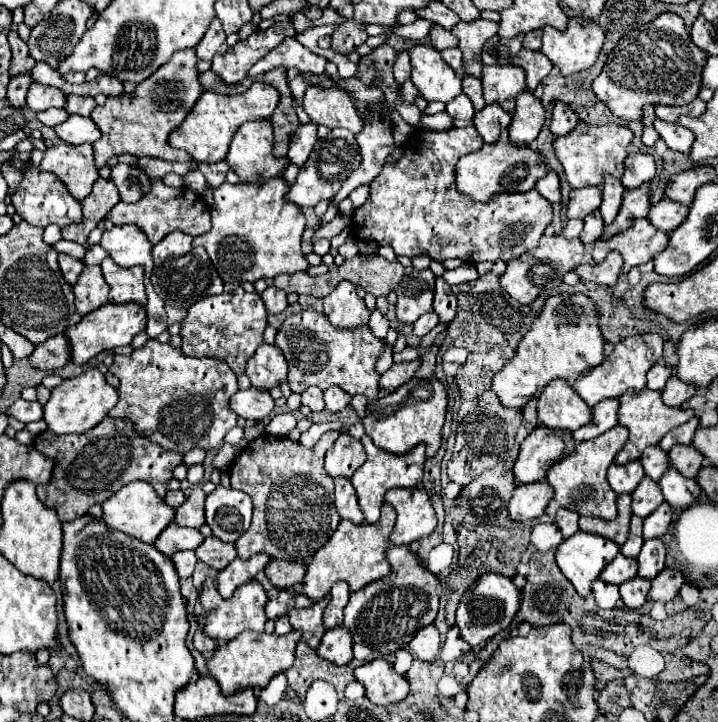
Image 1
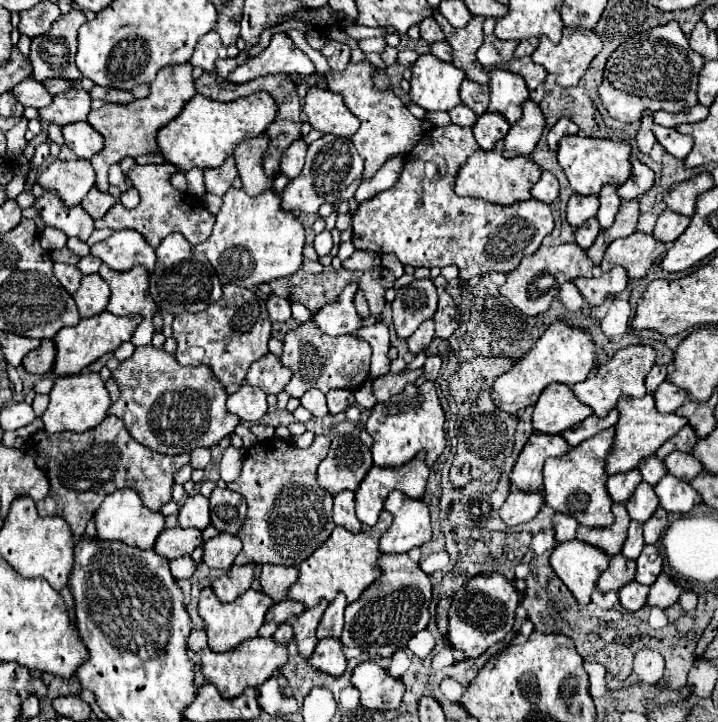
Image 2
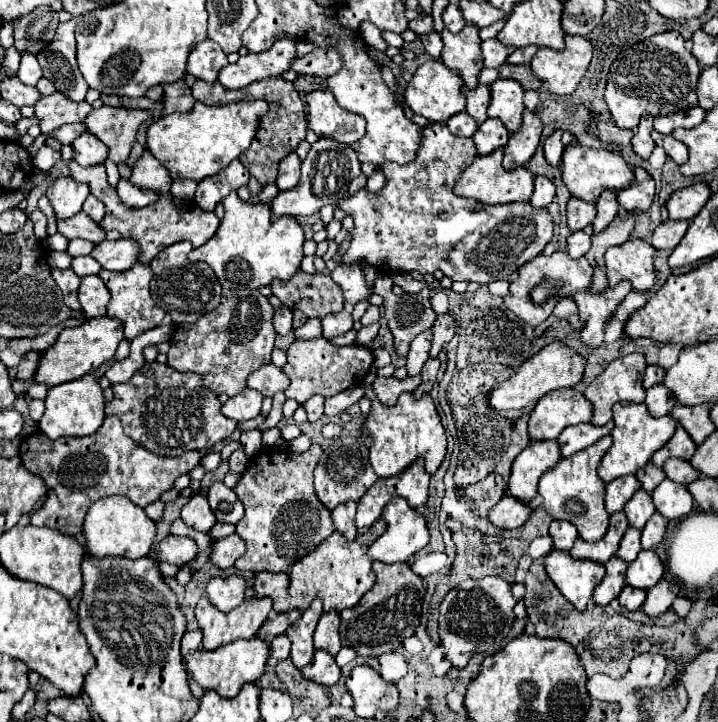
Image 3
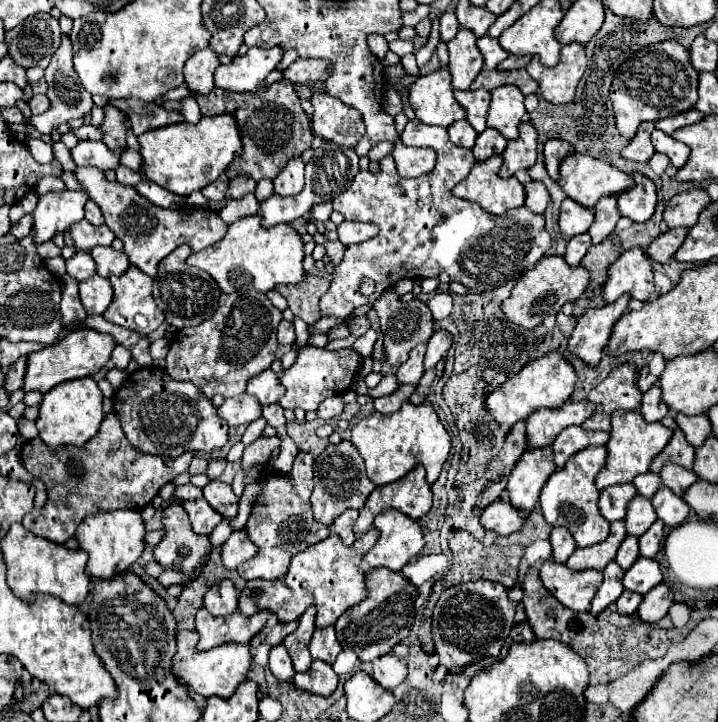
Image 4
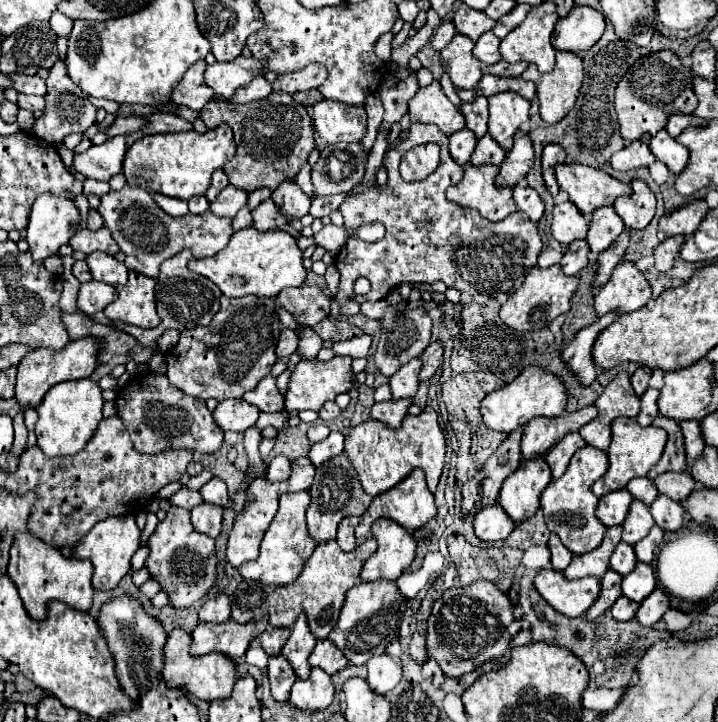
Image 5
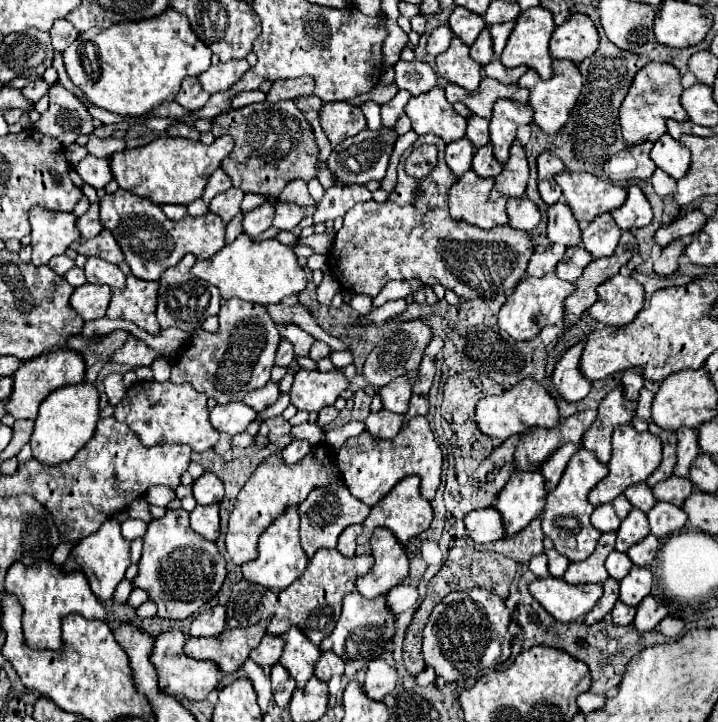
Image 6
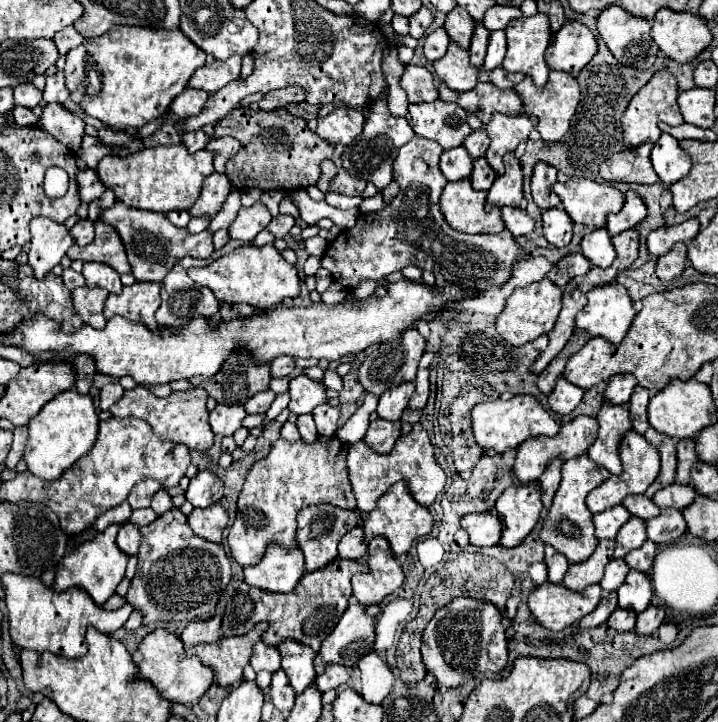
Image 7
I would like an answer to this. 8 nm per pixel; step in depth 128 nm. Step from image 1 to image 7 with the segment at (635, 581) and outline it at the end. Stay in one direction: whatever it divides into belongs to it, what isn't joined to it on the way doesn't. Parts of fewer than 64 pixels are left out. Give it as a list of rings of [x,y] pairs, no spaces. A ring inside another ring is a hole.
[[[616,608],[612,612],[612,616],[608,618],[608,626],[618,630],[618,632],[628,632],[628,630],[634,630],[634,622],[636,622],[636,614],[634,612],[628,612],[624,608]]]

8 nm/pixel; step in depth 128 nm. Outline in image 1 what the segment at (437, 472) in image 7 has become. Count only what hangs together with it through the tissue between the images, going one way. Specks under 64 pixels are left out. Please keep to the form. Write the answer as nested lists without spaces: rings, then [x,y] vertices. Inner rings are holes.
[[[410,378],[396,392],[384,394],[368,404],[366,416],[360,420],[366,428],[366,434],[374,440],[382,450],[404,454],[412,446],[424,442],[426,456],[434,456],[440,448],[440,432],[444,424],[444,414],[448,406],[448,392],[438,378]]]

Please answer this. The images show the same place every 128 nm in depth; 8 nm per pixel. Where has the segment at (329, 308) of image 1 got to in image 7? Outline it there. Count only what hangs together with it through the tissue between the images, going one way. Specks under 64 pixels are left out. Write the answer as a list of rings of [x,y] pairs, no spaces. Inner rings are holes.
[[[414,136],[398,150],[394,160],[394,180],[400,184],[398,196],[378,212],[358,214],[356,226],[340,232],[322,256],[322,266],[346,290],[358,288],[364,280],[384,282],[392,272],[406,266],[440,272],[450,284],[486,292],[492,286],[504,286],[512,276],[512,266],[524,258],[516,238],[502,230],[500,234],[464,234],[448,226],[440,212],[440,194],[448,180],[440,172],[442,148],[434,140]]]

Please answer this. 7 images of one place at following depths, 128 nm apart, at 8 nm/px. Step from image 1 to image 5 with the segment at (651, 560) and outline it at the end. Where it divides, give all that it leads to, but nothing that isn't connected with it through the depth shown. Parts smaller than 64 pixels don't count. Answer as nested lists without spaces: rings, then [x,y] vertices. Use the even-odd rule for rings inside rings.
[[[638,562],[636,568],[622,580],[622,594],[634,602],[642,602],[654,588],[656,588],[654,568],[646,562]]]

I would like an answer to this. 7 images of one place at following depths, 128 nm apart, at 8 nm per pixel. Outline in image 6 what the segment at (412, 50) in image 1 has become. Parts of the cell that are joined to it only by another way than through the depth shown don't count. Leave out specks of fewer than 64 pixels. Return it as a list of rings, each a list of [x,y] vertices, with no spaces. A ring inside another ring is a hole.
[[[434,86],[430,92],[412,96],[406,104],[406,114],[412,120],[412,130],[416,134],[436,134],[444,142],[454,142],[464,138],[466,120],[456,114],[452,104],[446,100],[442,88]]]

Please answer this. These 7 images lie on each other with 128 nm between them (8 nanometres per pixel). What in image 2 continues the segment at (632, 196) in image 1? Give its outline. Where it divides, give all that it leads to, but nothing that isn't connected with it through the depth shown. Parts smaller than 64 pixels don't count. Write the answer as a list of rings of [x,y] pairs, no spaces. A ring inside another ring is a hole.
[[[638,200],[622,202],[614,224],[610,228],[602,230],[600,236],[596,238],[596,244],[592,244],[592,248],[588,248],[588,256],[592,258],[594,266],[600,264],[602,254],[610,246],[610,242],[614,242],[616,238],[624,238],[624,236],[628,236],[628,234],[632,234],[636,230],[638,214],[640,214],[640,202]]]

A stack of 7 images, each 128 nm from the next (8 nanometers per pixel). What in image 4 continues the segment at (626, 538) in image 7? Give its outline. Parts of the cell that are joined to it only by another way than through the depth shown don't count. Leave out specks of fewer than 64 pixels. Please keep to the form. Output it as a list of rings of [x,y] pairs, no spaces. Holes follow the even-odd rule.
[[[638,494],[638,496],[634,496],[632,502],[628,502],[628,512],[626,512],[626,518],[624,518],[628,534],[642,536],[654,520],[656,520],[656,512],[654,512],[648,498]]]

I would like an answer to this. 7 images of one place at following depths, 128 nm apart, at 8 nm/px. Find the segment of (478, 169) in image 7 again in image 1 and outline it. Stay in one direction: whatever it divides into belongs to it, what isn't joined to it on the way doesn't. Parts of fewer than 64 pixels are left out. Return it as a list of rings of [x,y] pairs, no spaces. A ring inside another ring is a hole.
[[[496,102],[484,106],[474,116],[474,126],[480,132],[480,136],[484,138],[484,142],[488,142],[488,144],[496,142],[500,132],[504,128],[508,128],[508,124],[510,124],[510,114],[504,112],[502,106]]]

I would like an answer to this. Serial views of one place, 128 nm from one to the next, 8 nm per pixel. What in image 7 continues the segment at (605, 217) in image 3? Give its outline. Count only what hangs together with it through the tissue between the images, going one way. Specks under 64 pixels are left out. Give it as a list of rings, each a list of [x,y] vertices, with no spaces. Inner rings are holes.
[[[606,226],[596,228],[592,234],[582,238],[582,252],[590,260],[592,266],[602,266],[602,268],[606,266],[608,268],[614,262],[616,252],[614,252],[614,246],[612,246]]]

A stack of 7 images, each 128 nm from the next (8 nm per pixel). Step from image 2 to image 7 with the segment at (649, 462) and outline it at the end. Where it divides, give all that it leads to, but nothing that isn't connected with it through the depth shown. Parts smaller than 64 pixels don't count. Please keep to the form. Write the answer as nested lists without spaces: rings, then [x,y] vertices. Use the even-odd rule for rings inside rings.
[[[632,494],[632,496],[626,496],[624,502],[626,510],[632,514],[632,516],[638,516],[642,520],[650,520],[652,516],[658,516],[660,514],[660,508],[644,494]]]

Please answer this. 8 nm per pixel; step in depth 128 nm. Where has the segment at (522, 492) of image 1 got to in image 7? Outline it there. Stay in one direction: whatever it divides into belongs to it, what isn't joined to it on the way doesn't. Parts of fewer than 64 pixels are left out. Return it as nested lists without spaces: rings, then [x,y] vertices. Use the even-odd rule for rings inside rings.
[[[492,512],[466,514],[460,524],[468,532],[472,546],[494,546],[502,536],[502,522]]]

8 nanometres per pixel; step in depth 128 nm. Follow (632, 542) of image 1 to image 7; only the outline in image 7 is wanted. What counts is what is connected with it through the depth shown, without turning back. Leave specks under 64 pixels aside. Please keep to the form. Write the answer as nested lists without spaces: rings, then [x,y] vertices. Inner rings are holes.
[[[622,558],[610,560],[608,566],[606,566],[606,572],[604,572],[604,578],[600,582],[602,590],[604,592],[612,592],[612,590],[620,588],[620,584],[626,580],[628,572],[630,572],[630,568],[628,568],[628,564]]]

